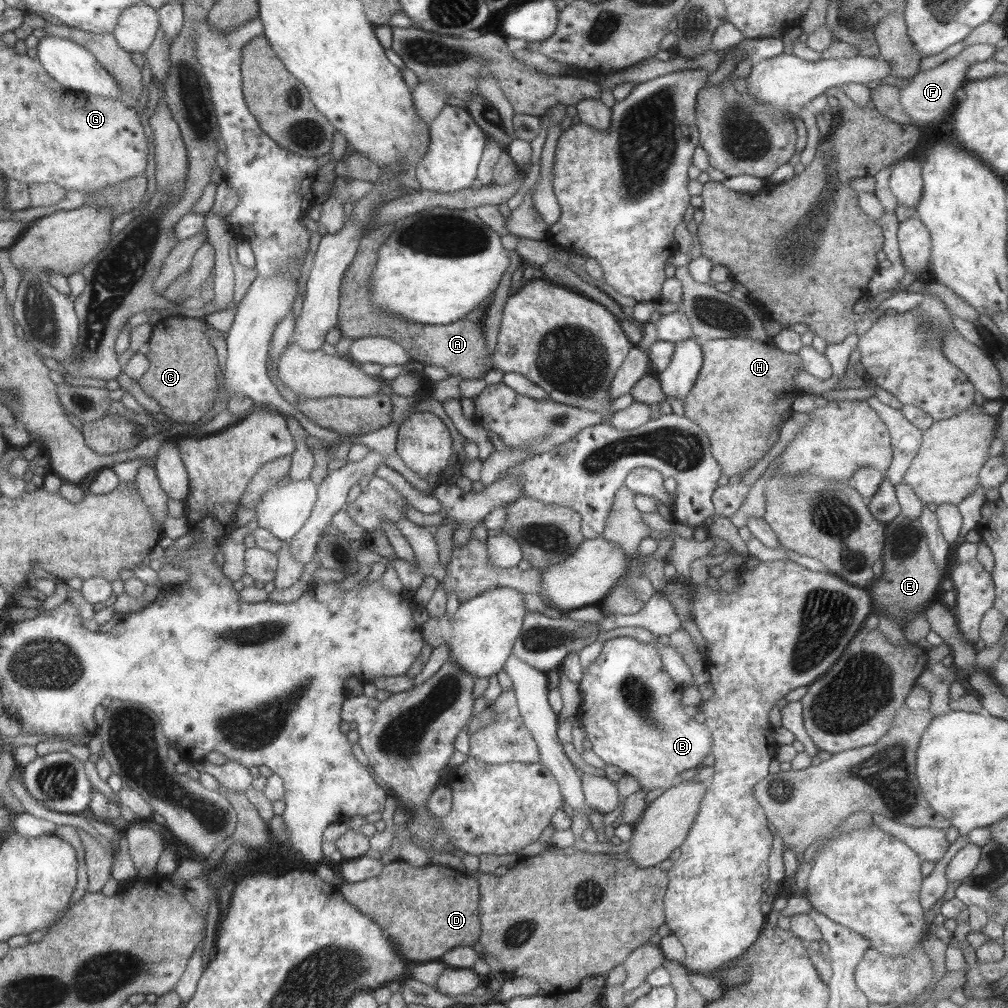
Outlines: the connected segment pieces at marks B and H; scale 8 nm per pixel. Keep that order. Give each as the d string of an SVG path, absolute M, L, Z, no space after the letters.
M628 636L608 639L604 642L602 651L597 659L595 659L594 662L583 672L583 677L579 682L579 687L583 694L583 699L579 708L579 716L582 719L582 724L585 728L587 738L592 742L593 751L606 765L617 766L618 768L621 768L625 774L633 776L635 780L641 784L641 788L649 788L650 790L656 790L657 788L669 789L679 781L678 776L681 772L690 770L690 768L700 767L704 758L711 755L711 748L713 747L711 730L700 718L695 718L686 714L685 706L681 701L684 686L675 683L672 678L670 678L668 671L663 665L661 656L654 645Z
M748 337L707 340L701 344L701 349L703 354L703 365L692 390L687 394L687 397L684 398L685 415L698 424L698 426L700 426L700 428L702 428L702 430L709 436L713 457L718 461L724 475L729 478L744 475L749 468L756 466L756 464L762 460L763 456L767 453L766 450L770 450L770 448L768 448L768 436L770 436L770 430L772 430L774 426L777 426L781 430L781 425L793 414L794 410L790 404L790 399L803 393L794 383L794 372L795 370L805 368L803 358L798 353L788 353L782 351L782 349L779 349L778 347L774 347L774 344L772 344L771 347L768 343L760 342L759 340L754 340Z

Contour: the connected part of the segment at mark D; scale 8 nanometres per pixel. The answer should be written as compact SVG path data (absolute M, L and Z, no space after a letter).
M398 859L392 861L390 864L387 864L378 876L374 876L357 883L342 883L339 887L339 891L344 895L344 898L348 903L353 904L359 911L362 911L365 915L368 915L372 920L374 920L375 923L378 923L380 928L383 930L383 933L388 938L391 938L391 942L394 943L396 948L399 950L398 954L402 956L402 958L411 962L441 960L444 954L446 954L446 952L448 952L451 948L457 946L473 946L473 944L479 940L481 935L481 922L478 912L478 903L480 900L478 877L470 876L470 874L463 873L453 867L433 864L426 866L412 866L406 861Z

